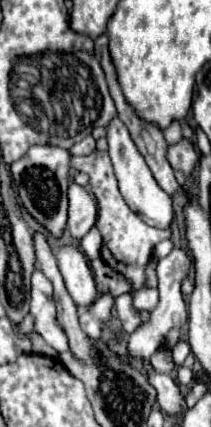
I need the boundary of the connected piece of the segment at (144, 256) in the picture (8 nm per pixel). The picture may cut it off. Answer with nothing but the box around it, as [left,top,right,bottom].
[71,151,171,295]

